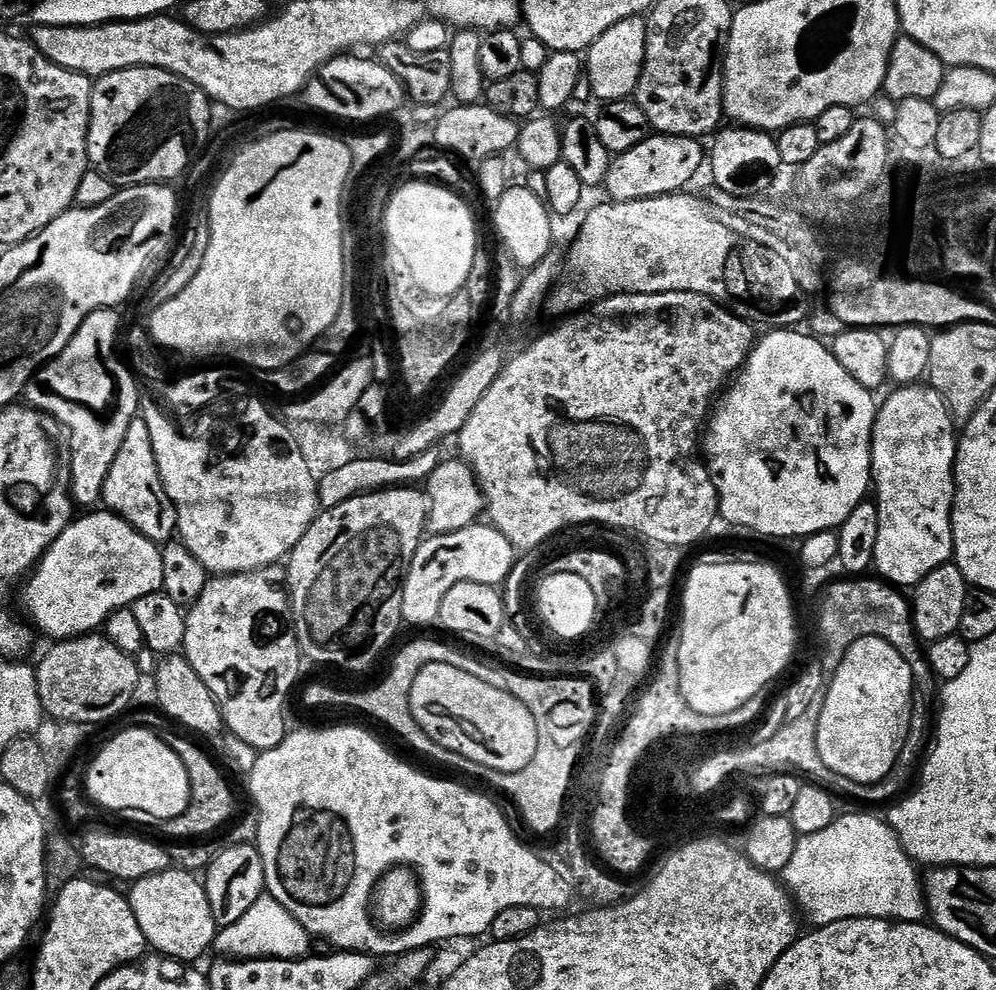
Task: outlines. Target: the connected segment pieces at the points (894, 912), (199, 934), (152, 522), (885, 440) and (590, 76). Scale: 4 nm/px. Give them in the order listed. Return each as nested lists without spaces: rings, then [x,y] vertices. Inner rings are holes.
[[[868,812],[837,815],[826,830],[818,834],[800,836],[794,854],[782,873],[782,883],[788,889],[795,907],[812,926],[823,926],[843,920],[890,920],[901,924],[918,924],[925,919],[924,885],[917,865],[900,844],[896,832],[887,819],[871,816]]]
[[[188,870],[159,872],[135,881],[130,891],[134,918],[138,918],[138,926],[149,945],[161,956],[185,962],[196,962],[207,948],[211,949],[218,931],[204,885],[192,876],[195,875]]]
[[[143,418],[132,420],[130,422],[130,430],[126,430],[126,442],[122,442],[122,450],[118,450],[118,458],[114,458],[114,466],[110,466],[110,474],[106,474],[102,504],[107,511],[114,512],[117,516],[121,516],[122,519],[127,522],[127,524],[133,524],[134,527],[136,527],[136,529],[147,538],[147,540],[151,540],[152,543],[157,546],[168,544],[168,542],[177,535],[178,529],[176,526],[176,507],[174,506],[174,502],[170,502],[170,498],[162,486],[162,478],[158,474],[158,462],[154,458],[154,442],[150,440],[150,430],[146,428],[146,422],[143,420]]]
[[[927,383],[906,384],[895,390],[885,404],[879,405],[872,431],[872,484],[878,516],[874,568],[893,586],[915,586],[953,559],[952,503],[956,493],[958,428],[946,402]]]
[[[631,16],[606,30],[586,52],[586,80],[592,83],[592,92],[600,102],[627,100],[636,91],[642,78],[648,22],[644,16]],[[588,56],[588,60],[587,60]]]

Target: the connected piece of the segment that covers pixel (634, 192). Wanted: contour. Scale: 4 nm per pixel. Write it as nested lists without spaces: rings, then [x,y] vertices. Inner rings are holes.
[[[663,134],[649,135],[638,146],[630,150],[619,153],[611,161],[606,181],[606,189],[613,201],[621,200],[630,202],[631,200],[653,200],[656,196],[669,196],[672,192],[678,192],[687,189],[688,183],[696,176],[696,171],[706,164],[706,148],[704,148],[699,139],[690,136],[665,136]]]

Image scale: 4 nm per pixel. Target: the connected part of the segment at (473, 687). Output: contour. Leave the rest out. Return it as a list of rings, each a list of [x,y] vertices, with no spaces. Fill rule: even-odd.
[[[427,664],[414,680],[413,692],[410,693],[412,714],[421,724],[422,730],[428,732],[430,738],[440,743],[446,750],[464,755],[470,762],[480,763],[500,772],[516,772],[522,770],[534,758],[538,750],[539,734],[536,720],[526,710],[524,700],[512,697],[511,691],[496,689],[480,681],[473,674],[456,669],[448,664]]]

